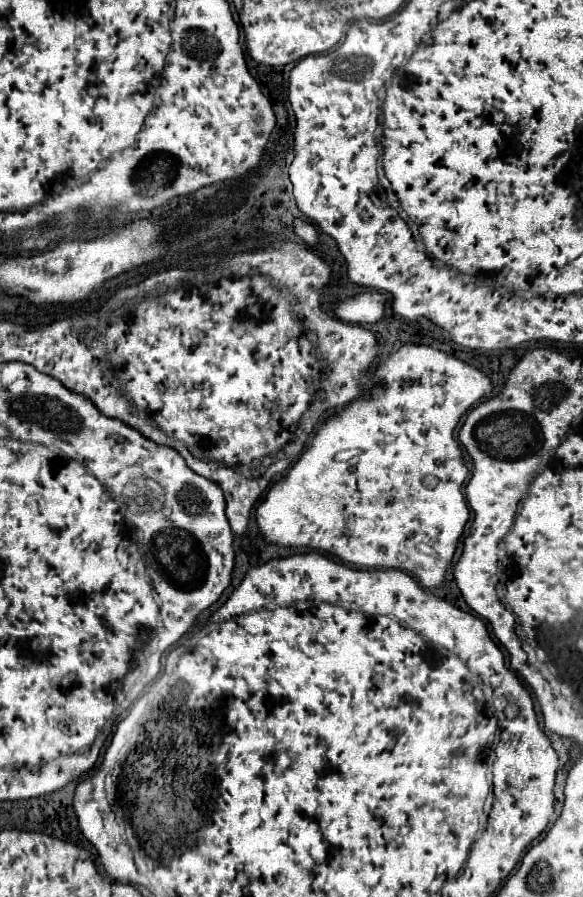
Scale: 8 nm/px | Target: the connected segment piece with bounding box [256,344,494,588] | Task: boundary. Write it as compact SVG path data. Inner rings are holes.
M424 344L400 346L378 364L374 376L380 378L380 384L372 388L370 396L354 400L330 416L300 460L268 490L256 508L256 524L268 544L322 550L364 568L406 570L424 588L436 588L452 566L458 540L470 518L462 494L468 466L454 440L454 428L462 414L490 394L494 386L478 368ZM342 452L356 454L344 460Z

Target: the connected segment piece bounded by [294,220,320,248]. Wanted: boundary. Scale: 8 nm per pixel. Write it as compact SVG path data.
M294 220L294 230L296 230L296 234L310 246L310 248L316 248L318 246L318 232L314 230L314 226L310 226L310 224L304 224L304 222L300 222L300 220Z

